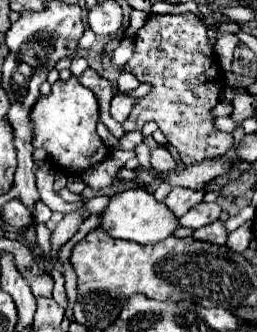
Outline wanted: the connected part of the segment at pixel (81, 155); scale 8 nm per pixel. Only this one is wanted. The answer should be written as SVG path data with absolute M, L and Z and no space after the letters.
M77 77L53 83L51 93L41 95L35 101L31 109L31 121L33 147L45 149L59 169L81 173L93 165L99 165L111 153L111 149L101 141L101 137L95 131L95 125L99 121L99 105L95 101L95 95L87 87L79 85Z

